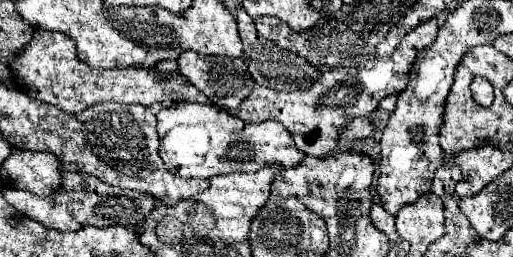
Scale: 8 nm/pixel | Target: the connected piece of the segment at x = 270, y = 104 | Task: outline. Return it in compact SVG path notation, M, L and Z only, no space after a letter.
M437 17L427 19L425 23L419 23L413 31L409 31L409 33L401 39L401 43L399 43L399 47L395 49L395 53L389 55L389 57L385 57L385 59L373 59L373 61L369 61L369 63L365 63L365 65L359 65L359 67L345 67L345 69L325 71L325 73L321 73L321 77L315 79L313 85L311 85L309 89L305 89L305 91L279 93L279 91L273 91L273 89L269 89L269 87L259 87L259 89L255 87L255 89L251 91L251 95L245 97L245 99L241 101L241 107L239 107L237 111L229 111L229 109L223 109L223 111L227 111L229 115L233 115L233 117L237 117L237 119L241 119L241 121L245 121L245 123L263 123L263 121L269 121L269 119L277 119L281 125L285 125L285 127L289 129L289 133L291 133L291 137L293 137L293 141L295 141L295 145L297 145L297 149L299 149L301 153L321 159L321 157L325 157L325 155L329 155L331 151L337 149L337 135L339 135L341 125L345 125L349 119L353 119L353 117L357 117L357 115L359 115L359 117L367 117L371 111L375 111L375 109L379 107L379 101L381 101L385 95L389 95L389 93L399 93L401 89L405 89L407 79L409 79L409 71L411 71L411 67L413 67L413 61L415 61L417 53L423 51L427 45L431 45L431 43L435 41L437 31L439 31L439 27L437 27Z

